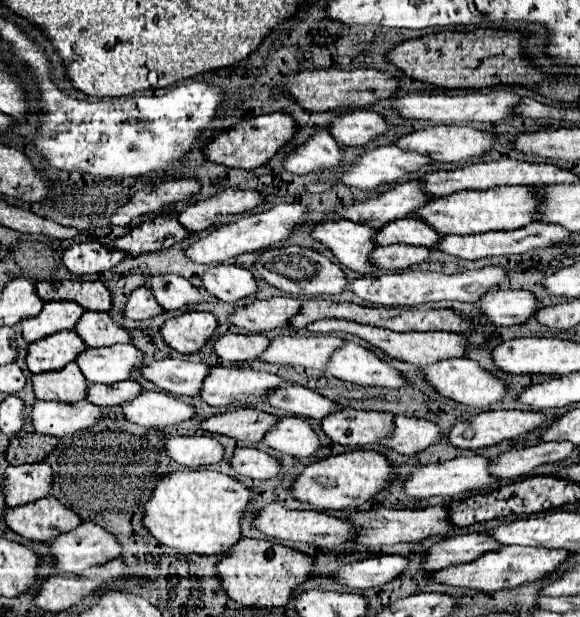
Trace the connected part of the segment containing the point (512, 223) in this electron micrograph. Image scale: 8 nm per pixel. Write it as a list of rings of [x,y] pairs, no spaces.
[[[493,187],[485,191],[457,191],[445,197],[435,197],[423,207],[413,211],[415,219],[421,219],[441,235],[475,235],[487,231],[509,231],[521,229],[533,221],[537,199],[533,199],[533,187]]]

